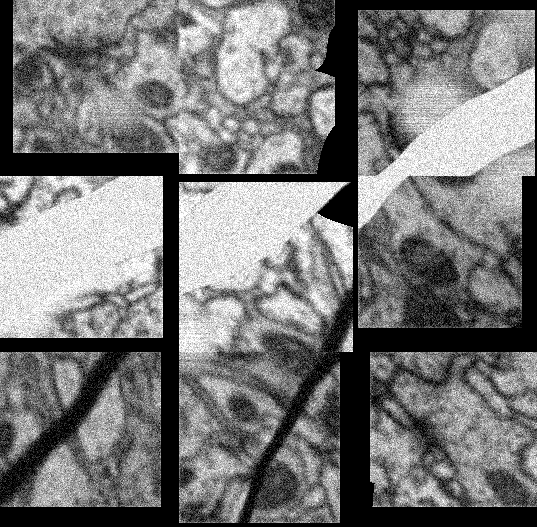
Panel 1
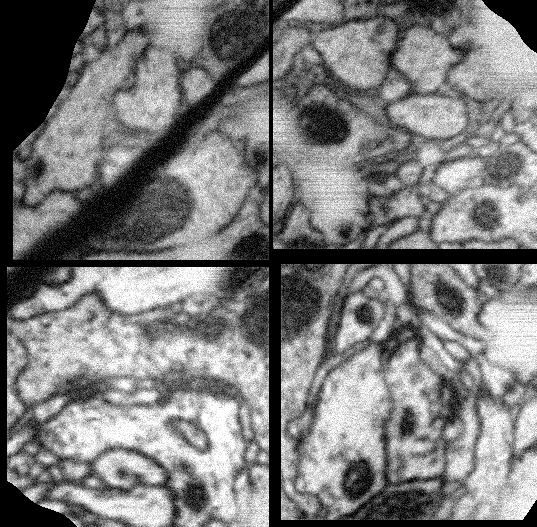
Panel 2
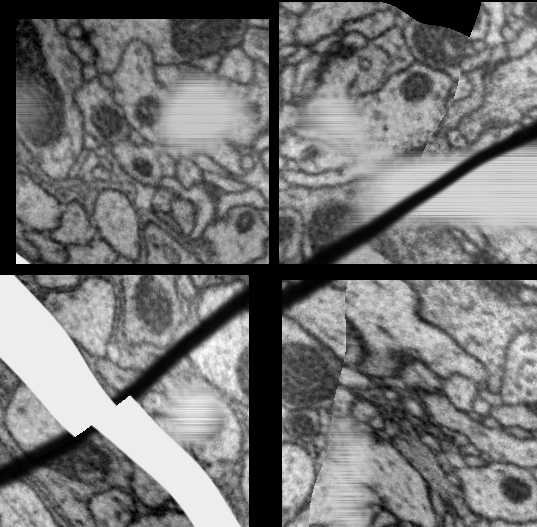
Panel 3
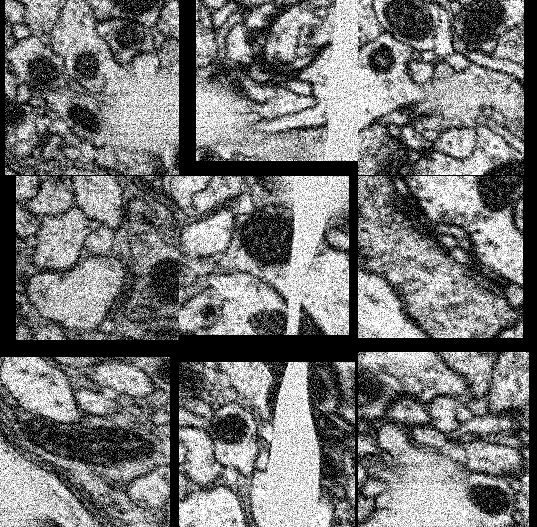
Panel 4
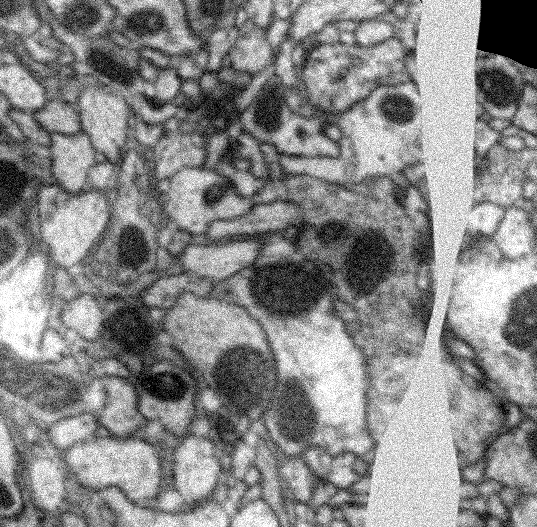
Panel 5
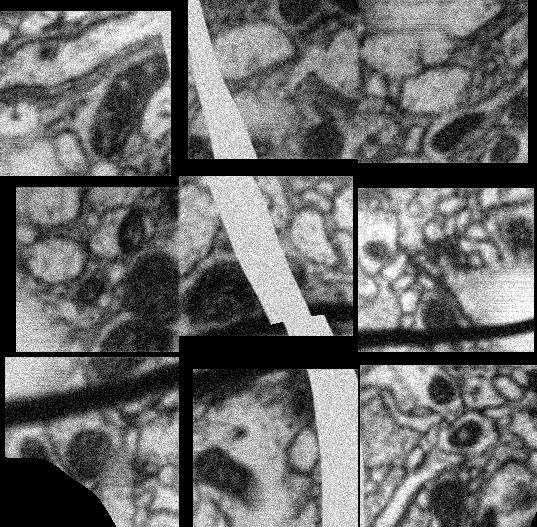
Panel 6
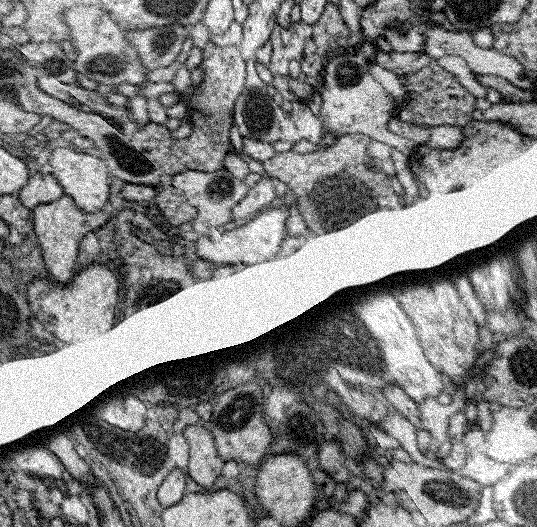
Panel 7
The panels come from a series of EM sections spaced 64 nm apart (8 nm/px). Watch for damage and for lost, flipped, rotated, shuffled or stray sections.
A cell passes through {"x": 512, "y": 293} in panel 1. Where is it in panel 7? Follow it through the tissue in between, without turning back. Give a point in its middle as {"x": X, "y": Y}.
{"x": 247, "y": 245}

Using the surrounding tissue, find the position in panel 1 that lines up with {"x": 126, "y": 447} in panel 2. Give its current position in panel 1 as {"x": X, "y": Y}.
{"x": 390, "y": 477}

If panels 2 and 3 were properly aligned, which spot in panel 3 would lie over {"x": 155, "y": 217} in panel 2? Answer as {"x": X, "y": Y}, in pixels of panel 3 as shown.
{"x": 299, "y": 364}

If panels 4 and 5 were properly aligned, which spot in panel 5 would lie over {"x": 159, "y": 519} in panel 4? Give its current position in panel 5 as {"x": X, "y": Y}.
{"x": 63, "y": 460}

